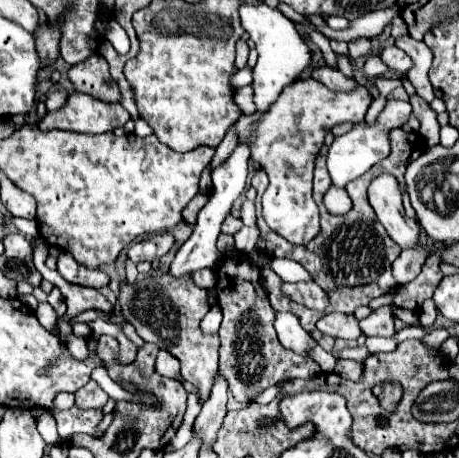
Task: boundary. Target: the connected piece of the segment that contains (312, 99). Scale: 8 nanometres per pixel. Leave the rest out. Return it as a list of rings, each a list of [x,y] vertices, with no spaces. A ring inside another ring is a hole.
[[[301,79],[285,87],[279,95],[279,99],[273,103],[273,107],[265,115],[257,115],[257,111],[249,117],[239,117],[235,123],[237,129],[249,129],[247,143],[251,147],[251,159],[265,167],[269,175],[269,187],[262,196],[262,214],[267,225],[277,231],[281,237],[285,237],[291,243],[309,243],[317,231],[319,231],[319,207],[313,201],[313,159],[319,155],[323,147],[325,135],[331,131],[333,125],[339,123],[357,123],[365,119],[365,113],[371,105],[373,97],[367,87],[359,85],[351,91],[331,91],[323,83],[315,79]]]

